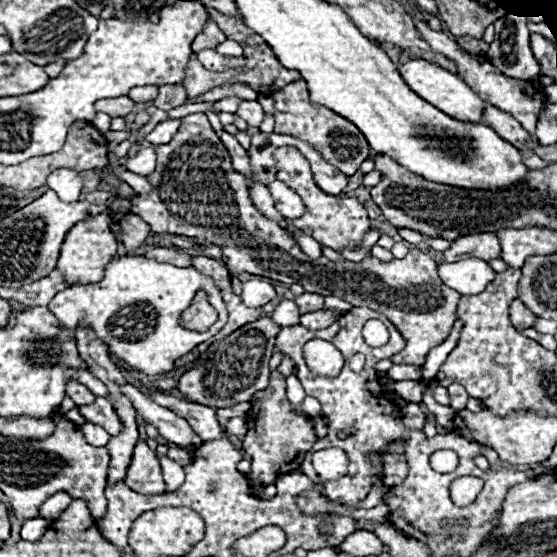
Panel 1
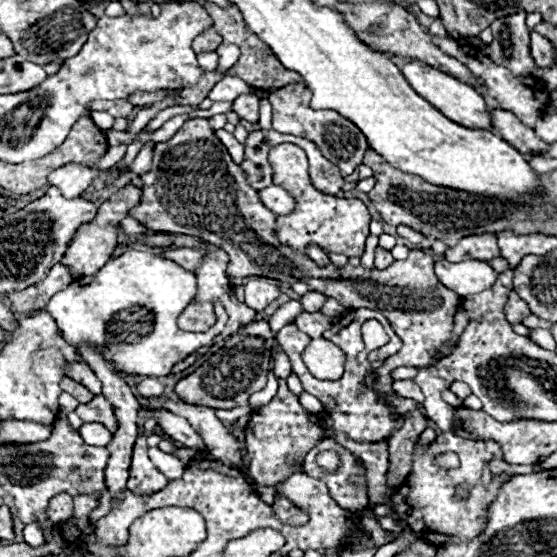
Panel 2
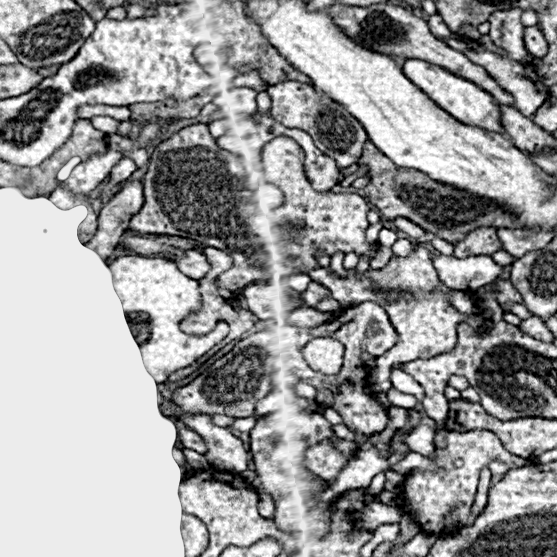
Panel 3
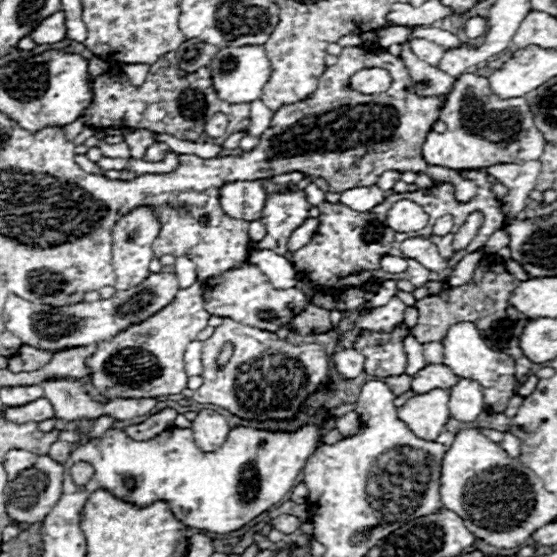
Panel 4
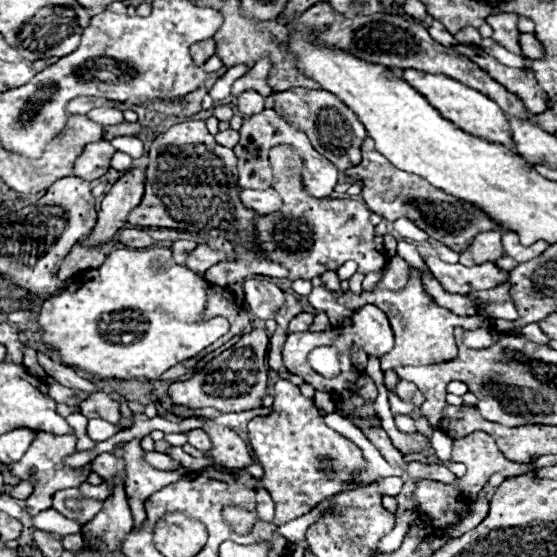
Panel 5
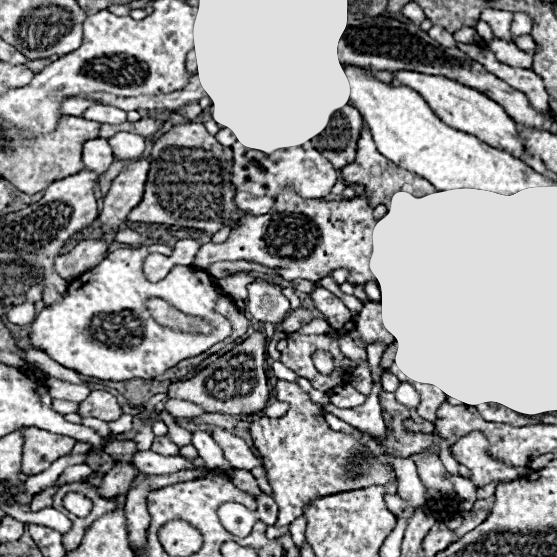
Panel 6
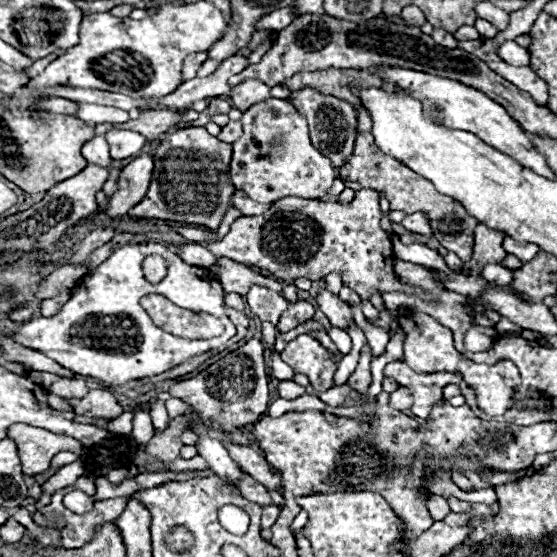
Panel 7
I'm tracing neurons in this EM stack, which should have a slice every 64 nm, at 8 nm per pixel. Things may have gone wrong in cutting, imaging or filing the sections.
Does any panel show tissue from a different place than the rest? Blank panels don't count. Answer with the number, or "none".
4

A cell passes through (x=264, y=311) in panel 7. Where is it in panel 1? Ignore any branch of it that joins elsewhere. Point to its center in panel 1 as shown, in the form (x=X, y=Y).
(x=256, y=294)

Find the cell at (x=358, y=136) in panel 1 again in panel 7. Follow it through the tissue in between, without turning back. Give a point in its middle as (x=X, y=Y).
(x=332, y=123)

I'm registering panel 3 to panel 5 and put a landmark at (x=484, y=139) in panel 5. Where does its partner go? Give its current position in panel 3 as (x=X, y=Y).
(x=483, y=133)

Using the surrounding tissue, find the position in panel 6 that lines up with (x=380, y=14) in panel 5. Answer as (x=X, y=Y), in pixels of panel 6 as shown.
(x=380, y=14)

